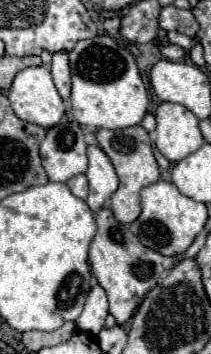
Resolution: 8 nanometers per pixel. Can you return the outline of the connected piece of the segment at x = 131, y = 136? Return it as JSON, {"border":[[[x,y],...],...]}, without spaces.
{"border":[[[130,126],[124,130],[100,128],[96,132],[96,144],[110,158],[110,162],[120,178],[120,188],[112,194],[112,200],[110,200],[110,208],[114,212],[114,218],[120,224],[132,224],[140,216],[140,190],[148,184],[154,184],[160,178],[160,168],[158,168],[156,158],[152,154],[150,134],[142,126]]]}

